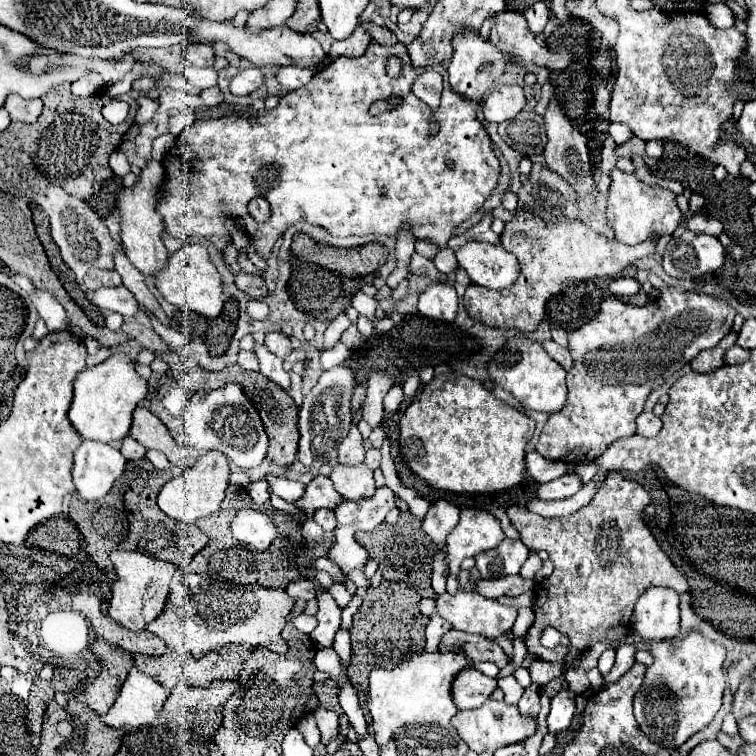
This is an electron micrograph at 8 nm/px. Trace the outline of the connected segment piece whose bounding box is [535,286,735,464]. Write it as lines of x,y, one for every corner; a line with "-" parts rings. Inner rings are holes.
667,286
659,290
661,296
645,306
629,306
609,296
601,304
601,312
585,326
569,332
569,352
573,368
567,372
569,398
565,406
549,416
537,442
537,452
549,460
571,464
593,462
615,440
635,434
635,418
643,412
643,404
651,390
667,382
675,372
689,364
701,350
713,348
729,334
735,318
735,308
721,296
697,294
681,286

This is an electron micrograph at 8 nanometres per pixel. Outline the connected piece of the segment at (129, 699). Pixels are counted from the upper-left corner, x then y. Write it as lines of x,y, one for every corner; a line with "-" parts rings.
131,668
113,708
107,712
105,722
109,726
145,726
153,724
169,692
155,682
151,676
141,674
137,668

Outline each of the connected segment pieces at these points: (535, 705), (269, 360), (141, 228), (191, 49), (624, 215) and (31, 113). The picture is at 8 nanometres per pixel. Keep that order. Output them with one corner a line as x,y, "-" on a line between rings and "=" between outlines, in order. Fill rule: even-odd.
535,682
525,688
523,698
519,700
519,710
523,714
537,714
539,712
539,690
541,690
541,686
=
257,344
255,354
259,356
259,364
261,364
261,374
263,376
267,376
275,384
279,384
283,390
291,388
291,380
289,380
289,374
283,370
283,360
281,358
271,354
269,348
263,346
263,344
=
151,160
141,170
139,182
133,184
131,188
123,188
117,196
117,210
121,212
121,246
127,258
131,260
131,264
139,272
151,278
155,278
155,274
167,264
167,258
169,258
169,252
165,250
161,240
161,234
165,230
163,216
159,216
155,208
155,194
159,192
159,182
163,180
163,174
165,174
165,168
161,166
161,162
=
197,42
187,44
183,48
183,56
193,66
213,66
213,58
215,58
213,48
209,44
197,44
=
611,168
611,190
607,196
607,224
613,228
615,238
623,244
639,244
653,232
673,234
681,222
681,212
675,202
675,194
667,188
649,186
635,174
625,174
619,168
=
11,94
5,102
7,112
11,114
13,122
25,122
31,124
39,118
41,110
43,110
43,102
41,100
23,100
21,96

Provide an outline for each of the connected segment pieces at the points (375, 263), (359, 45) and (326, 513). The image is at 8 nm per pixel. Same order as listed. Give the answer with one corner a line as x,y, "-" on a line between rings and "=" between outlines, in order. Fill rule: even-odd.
303,238
303,242
293,240
293,254
349,278
367,276
387,262
387,246
377,242
357,248
335,248
329,244
319,244
313,238
=
357,26
355,32
347,38
347,40
341,40
341,42
333,42
331,46
331,52
329,52
329,58
335,60
339,56
347,56
347,58
355,58
355,56
361,56
365,50
367,50
367,44
371,44
371,34
363,28
363,26
=
329,508
319,510
319,512
313,516
313,520
315,520
323,530
333,530
333,528
335,528
335,514
333,514
333,510
329,510

